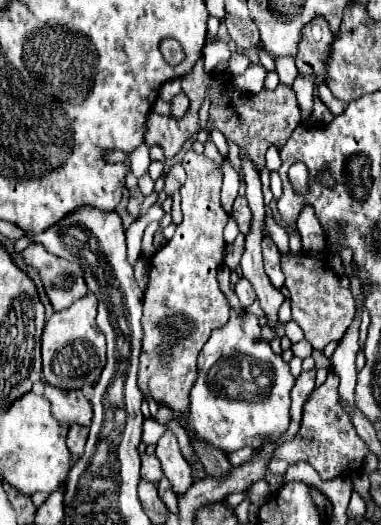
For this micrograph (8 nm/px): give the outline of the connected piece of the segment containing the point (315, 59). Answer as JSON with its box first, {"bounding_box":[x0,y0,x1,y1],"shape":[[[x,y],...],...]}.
{"bounding_box":[296,16,334,82],"shape":[[[316,16],[310,24],[304,26],[296,54],[296,66],[300,74],[316,74],[318,82],[324,80],[324,64],[330,52],[332,38],[334,34],[328,26],[328,20],[324,20],[322,16]]]}

